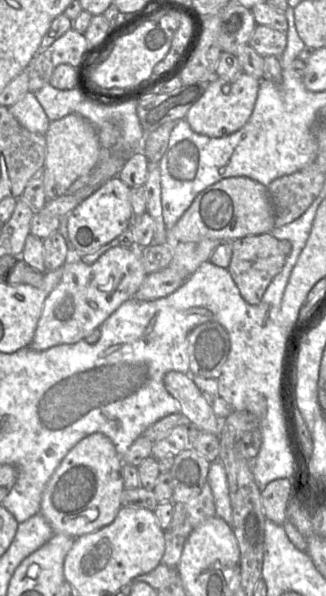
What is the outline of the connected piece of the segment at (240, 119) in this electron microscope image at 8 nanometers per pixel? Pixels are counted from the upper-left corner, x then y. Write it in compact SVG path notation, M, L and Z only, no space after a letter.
M247 73L237 77L214 76L202 97L189 109L185 120L193 131L212 138L230 135L241 129L250 118L258 95L260 79Z

